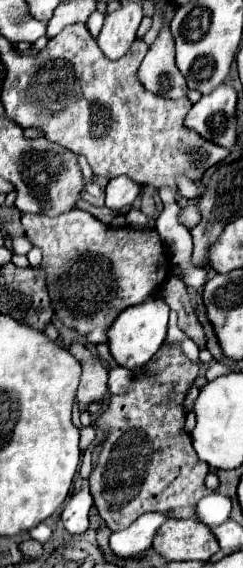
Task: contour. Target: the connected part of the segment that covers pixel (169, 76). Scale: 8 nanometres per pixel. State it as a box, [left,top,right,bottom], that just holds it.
[139,26,187,99]

